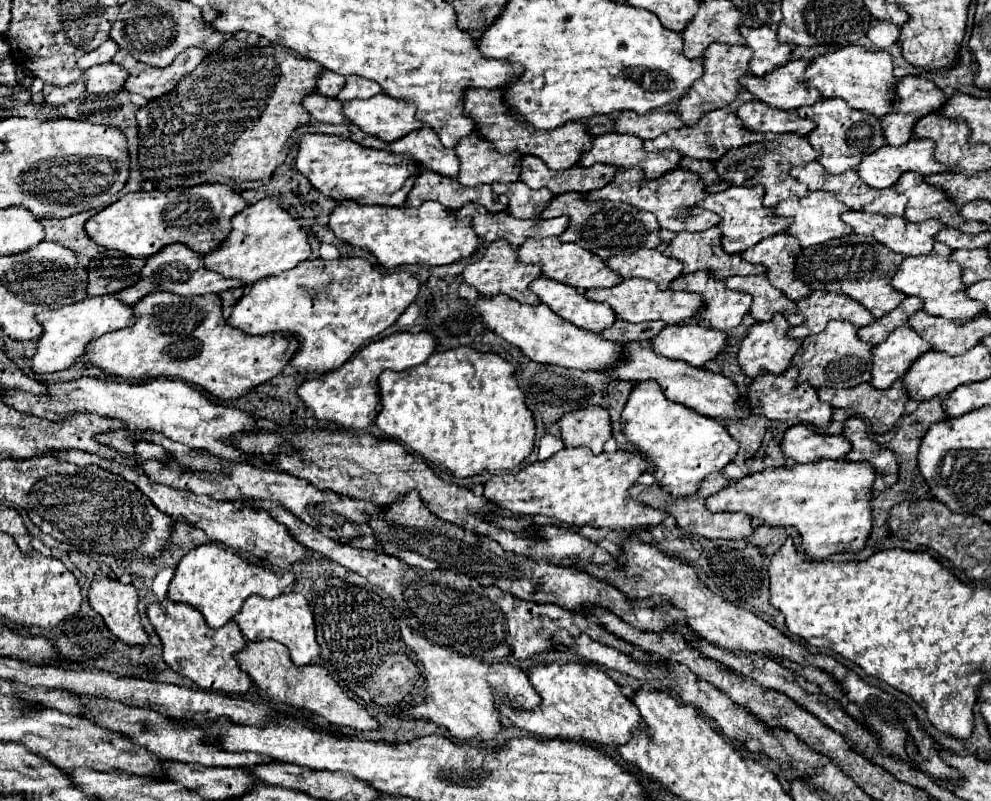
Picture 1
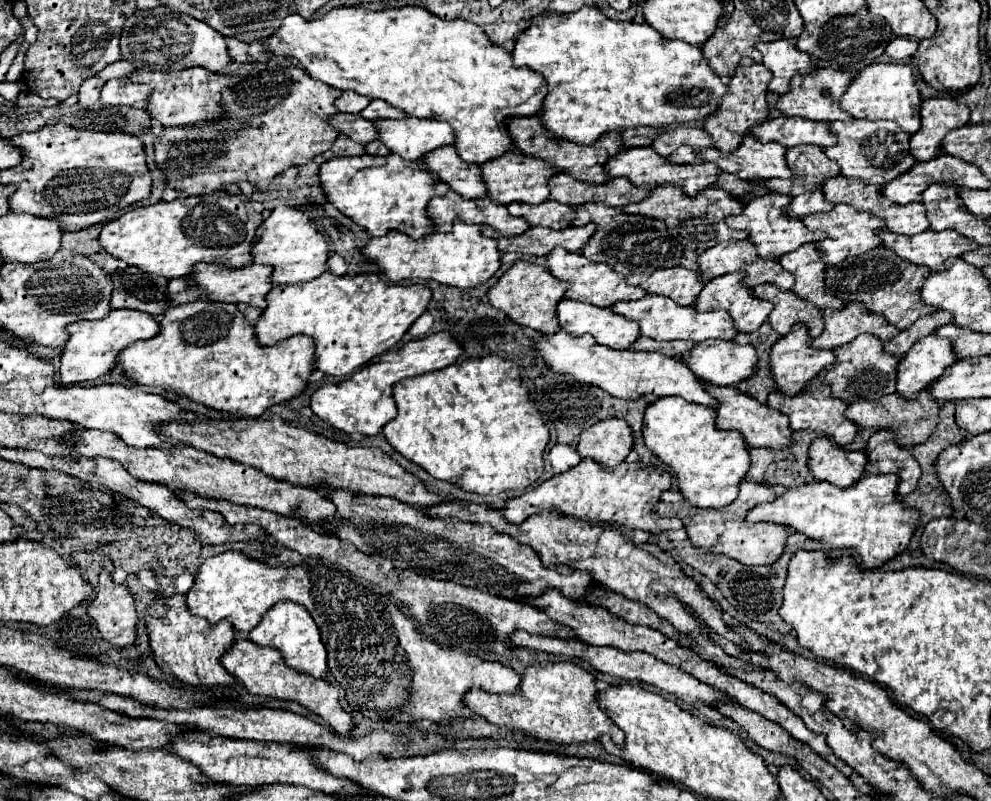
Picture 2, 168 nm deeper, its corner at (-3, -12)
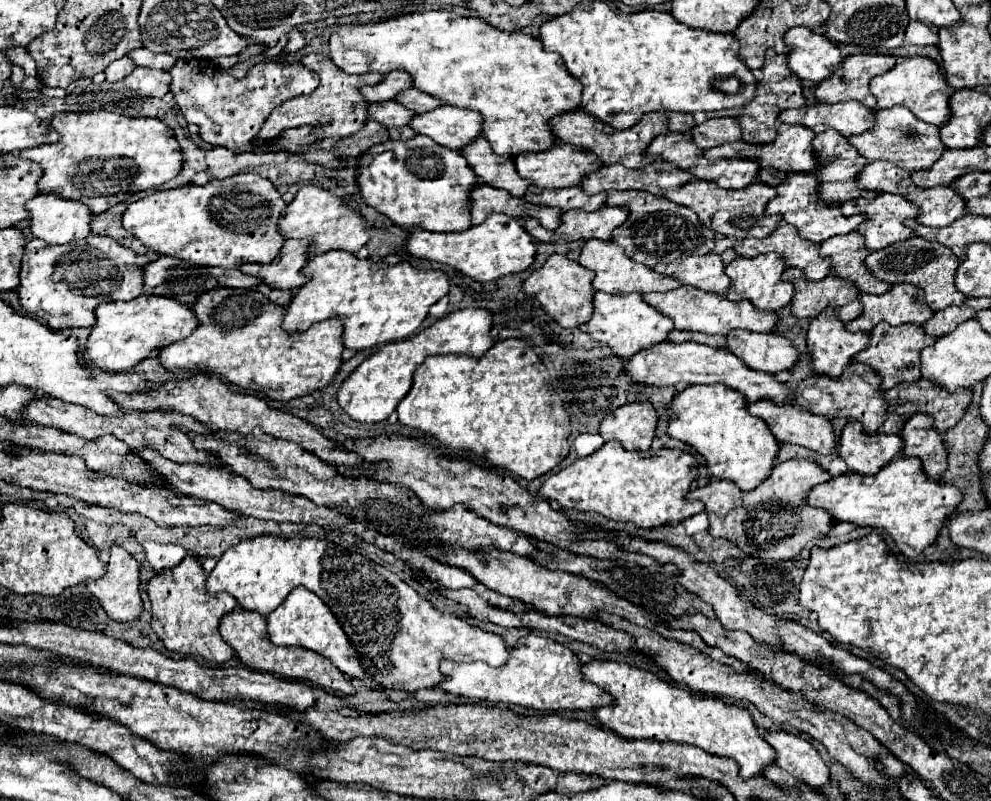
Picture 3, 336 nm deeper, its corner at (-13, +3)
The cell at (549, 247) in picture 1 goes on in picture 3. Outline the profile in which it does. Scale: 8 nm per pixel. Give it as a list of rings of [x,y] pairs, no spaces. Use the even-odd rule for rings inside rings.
[[[589,239],[583,243],[583,249],[579,253],[579,265],[591,269],[595,273],[593,279],[593,289],[595,291],[605,291],[611,295],[625,295],[625,293],[647,293],[647,291],[669,291],[669,289],[677,289],[679,285],[683,285],[681,281],[675,281],[673,277],[655,273],[653,269],[639,265],[635,261],[631,261],[629,257],[625,257],[623,249],[617,245],[611,245],[609,241],[599,241],[599,239]]]

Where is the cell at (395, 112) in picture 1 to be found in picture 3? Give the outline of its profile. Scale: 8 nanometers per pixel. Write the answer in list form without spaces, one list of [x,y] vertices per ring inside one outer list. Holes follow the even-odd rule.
[[[439,105],[433,111],[415,115],[409,121],[409,127],[447,149],[461,149],[481,135],[481,115],[453,105]]]

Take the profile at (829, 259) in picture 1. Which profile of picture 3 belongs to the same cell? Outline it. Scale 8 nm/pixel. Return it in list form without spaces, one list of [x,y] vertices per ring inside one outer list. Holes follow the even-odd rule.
[[[909,237],[905,241],[897,241],[889,247],[883,247],[879,251],[871,251],[863,259],[865,267],[871,271],[871,275],[885,283],[911,283],[925,291],[925,303],[929,309],[945,309],[947,305],[961,305],[965,301],[965,295],[957,291],[953,285],[953,273],[959,265],[959,259],[953,255],[951,249],[943,247],[941,243],[927,241],[923,237]]]

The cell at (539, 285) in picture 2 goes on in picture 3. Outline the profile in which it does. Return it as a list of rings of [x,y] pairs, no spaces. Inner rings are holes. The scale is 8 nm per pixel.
[[[551,255],[547,261],[523,281],[523,291],[539,301],[547,315],[551,315],[561,327],[579,327],[593,313],[591,297],[593,297],[593,271],[581,267],[577,261],[571,261],[563,255]]]

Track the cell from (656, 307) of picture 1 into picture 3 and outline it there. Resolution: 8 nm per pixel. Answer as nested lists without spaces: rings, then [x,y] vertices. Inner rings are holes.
[[[681,285],[673,291],[665,291],[665,293],[645,293],[643,301],[653,305],[659,313],[667,315],[675,323],[675,329],[703,331],[707,335],[727,335],[731,329],[749,329],[749,331],[769,333],[769,331],[773,331],[773,327],[777,323],[777,315],[773,311],[757,311],[745,299],[729,301],[721,295],[699,291],[697,287],[691,287],[691,285]]]

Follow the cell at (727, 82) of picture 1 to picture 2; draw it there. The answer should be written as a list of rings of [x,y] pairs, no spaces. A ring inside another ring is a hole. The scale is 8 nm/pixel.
[[[743,60],[735,72],[735,76],[729,82],[729,94],[723,98],[721,108],[705,120],[705,130],[711,134],[717,150],[721,152],[733,152],[733,148],[743,142],[743,136],[751,132],[753,126],[761,124],[769,116],[769,104],[767,104],[767,84],[771,80],[771,72],[753,60]]]

